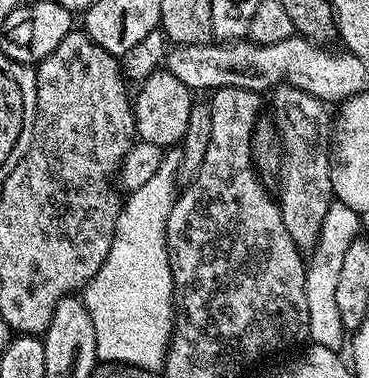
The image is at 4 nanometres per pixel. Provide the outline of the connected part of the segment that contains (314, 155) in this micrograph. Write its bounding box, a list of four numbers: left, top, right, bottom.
[272,85,334,251]

